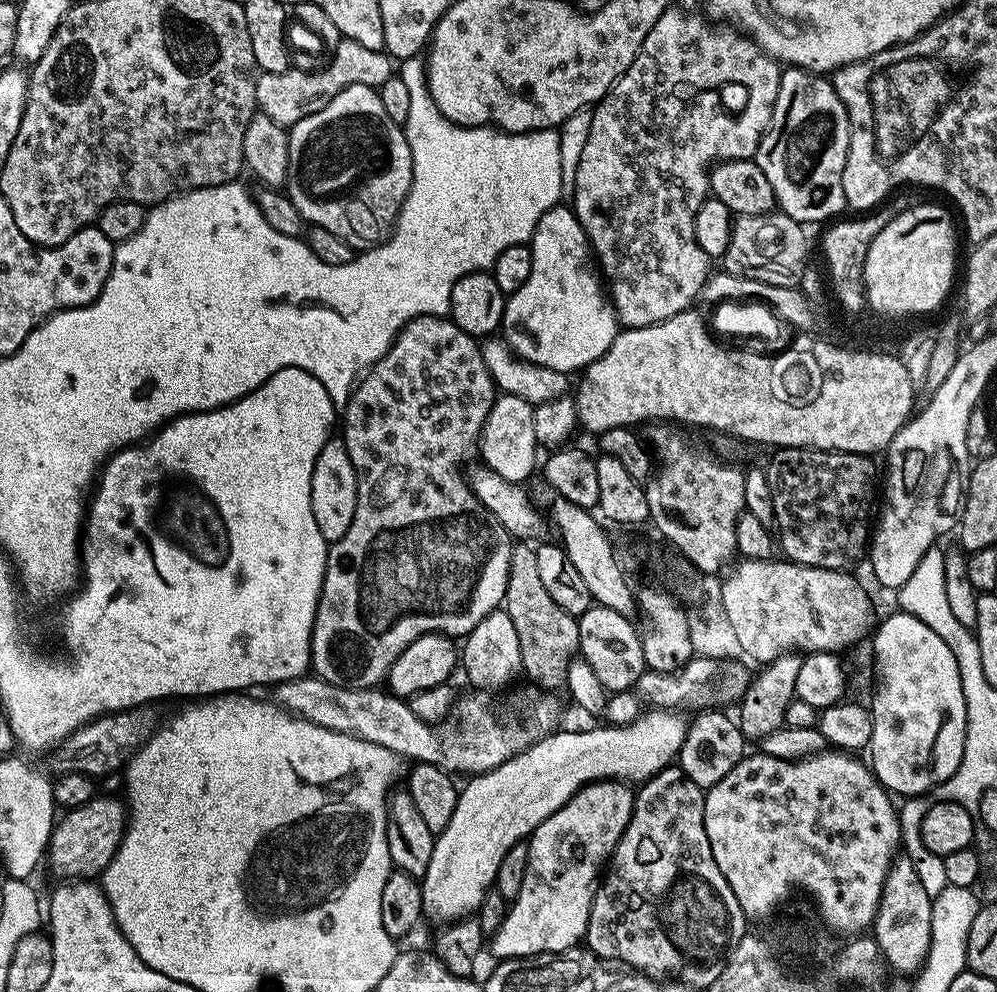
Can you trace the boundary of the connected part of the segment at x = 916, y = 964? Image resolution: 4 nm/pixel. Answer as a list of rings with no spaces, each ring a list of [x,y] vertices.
[[[907,854],[897,855],[892,861],[890,870],[886,874],[886,882],[882,886],[882,898],[878,902],[876,918],[872,922],[871,931],[874,933],[874,939],[880,947],[880,955],[883,963],[897,968],[900,972],[909,972],[915,974],[923,968],[926,958],[928,957],[928,947],[930,946],[930,914],[932,913],[933,893],[928,892],[924,885],[921,869],[918,865],[907,856]]]

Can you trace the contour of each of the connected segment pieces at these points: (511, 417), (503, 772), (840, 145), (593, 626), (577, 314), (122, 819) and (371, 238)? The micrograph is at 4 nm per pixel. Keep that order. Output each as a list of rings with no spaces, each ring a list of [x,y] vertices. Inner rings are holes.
[[[497,395],[495,402],[492,404],[490,414],[486,418],[484,428],[480,432],[480,443],[478,445],[479,459],[490,469],[494,470],[494,474],[498,474],[502,478],[506,478],[506,482],[514,482],[515,484],[524,484],[527,476],[532,471],[537,471],[538,456],[536,460],[536,452],[538,453],[538,445],[534,438],[534,406],[530,402],[526,402],[517,396]]]
[[[658,708],[641,711],[634,722],[604,728],[584,728],[581,732],[557,730],[548,736],[533,740],[532,745],[514,758],[502,762],[489,772],[471,777],[468,785],[459,789],[454,814],[446,822],[446,830],[436,836],[434,854],[430,854],[430,866],[420,880],[424,916],[429,921],[451,922],[471,917],[479,909],[484,893],[495,885],[498,866],[510,846],[527,841],[539,824],[546,822],[578,791],[596,780],[617,782],[643,782],[657,776],[679,757],[680,747],[688,733],[689,721],[683,720],[676,710]]]
[[[785,67],[780,73],[778,98],[774,102],[770,126],[765,130],[754,157],[756,165],[762,174],[766,174],[767,181],[774,188],[779,211],[805,226],[839,217],[843,213],[840,211],[846,208],[846,194],[842,194],[842,170],[846,170],[846,154],[849,150],[850,118],[831,79],[808,72],[805,68]]]
[[[593,603],[591,608],[587,608],[578,618],[578,638],[580,639],[579,655],[586,662],[590,662],[590,670],[594,670],[598,682],[609,693],[627,692],[635,689],[640,675],[646,670],[644,663],[644,641],[641,633],[636,633],[636,628],[629,617],[623,616],[617,610],[607,609],[606,606]]]
[[[559,203],[546,210],[542,218],[538,218],[538,226],[528,245],[533,259],[533,269],[530,270],[526,282],[505,301],[501,320],[502,338],[521,360],[569,374],[575,373],[574,370],[578,369],[581,371],[598,358],[602,358],[606,350],[610,350],[618,331],[616,310],[605,294],[588,236],[582,230],[571,207]]]
[[[100,794],[82,806],[67,809],[63,815],[55,821],[52,836],[48,840],[46,864],[52,867],[54,875],[60,876],[56,878],[92,880],[99,877],[106,866],[110,866],[124,837],[128,822],[125,801]]]
[[[346,86],[322,110],[302,118],[302,122],[287,129],[290,162],[286,195],[298,214],[309,225],[338,234],[354,250],[375,248],[388,239],[396,215],[410,190],[412,181],[412,151],[401,125],[386,114],[379,91],[370,86]]]

